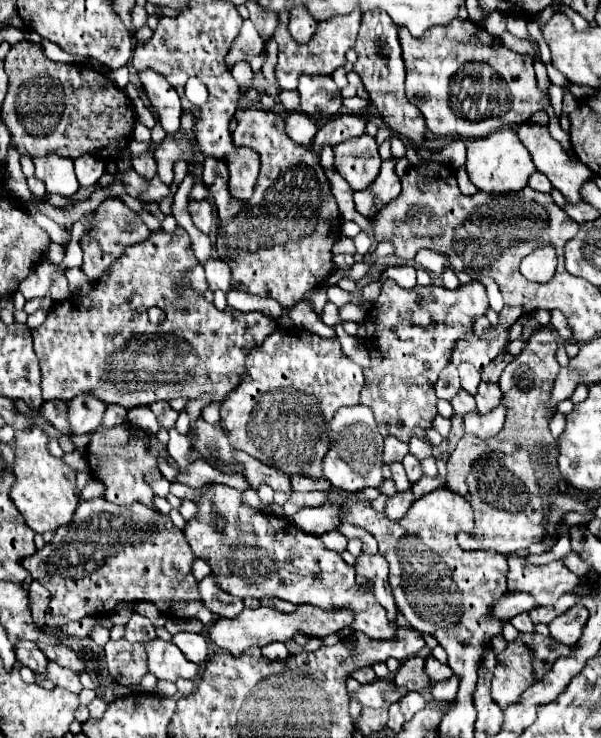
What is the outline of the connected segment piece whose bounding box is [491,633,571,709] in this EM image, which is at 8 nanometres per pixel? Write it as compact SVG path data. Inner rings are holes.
M521 633L517 637L517 641L509 643L507 649L497 655L497 667L495 667L495 675L493 675L493 687L491 687L493 701L501 709L507 709L507 707L519 703L519 697L527 691L527 687L535 685L535 681L539 681L539 677L543 677L551 669L555 659L561 655L567 655L569 649L571 647L561 645L555 639L547 639L537 633Z

